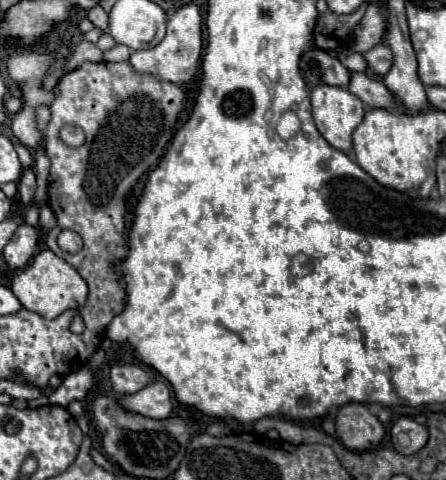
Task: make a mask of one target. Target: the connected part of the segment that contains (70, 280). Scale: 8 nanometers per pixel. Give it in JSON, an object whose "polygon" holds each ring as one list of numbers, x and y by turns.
{"polygon":[[50,249,38,251,32,257,32,261,26,265,26,269,20,269,12,277,10,289,18,297,18,301,22,303,24,309,38,313,40,317,46,317,46,319,54,319,60,313,64,313,66,309,74,309,74,307,84,305,86,295,88,295,88,285,78,275,78,271,74,267,70,267,64,259,54,255]]}

